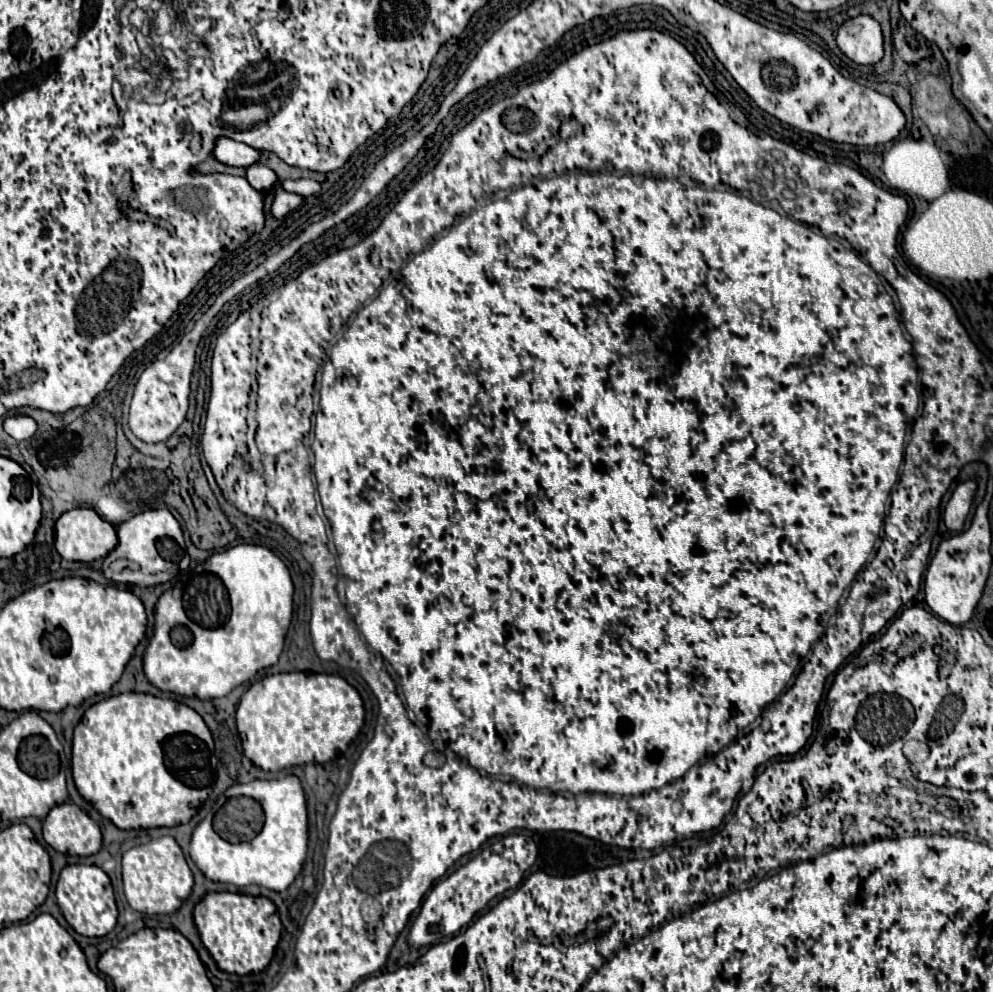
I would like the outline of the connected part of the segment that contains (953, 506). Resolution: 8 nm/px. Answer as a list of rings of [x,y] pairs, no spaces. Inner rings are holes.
[[[965,482],[955,488],[951,500],[945,506],[945,514],[943,514],[945,526],[949,530],[953,530],[953,532],[963,530],[963,524],[965,524],[969,510],[971,510],[973,494],[975,494],[975,482]]]

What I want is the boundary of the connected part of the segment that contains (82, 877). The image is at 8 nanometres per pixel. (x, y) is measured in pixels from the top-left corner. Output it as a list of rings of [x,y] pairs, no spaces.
[[[87,864],[65,866],[61,870],[55,896],[67,924],[81,936],[105,936],[117,924],[117,906],[113,898],[111,880],[97,866],[87,866]]]

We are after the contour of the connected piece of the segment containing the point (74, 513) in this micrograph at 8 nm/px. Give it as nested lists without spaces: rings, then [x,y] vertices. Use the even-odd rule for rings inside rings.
[[[73,508],[65,512],[55,524],[55,548],[65,560],[93,562],[105,558],[117,546],[115,526],[105,522],[93,508]]]

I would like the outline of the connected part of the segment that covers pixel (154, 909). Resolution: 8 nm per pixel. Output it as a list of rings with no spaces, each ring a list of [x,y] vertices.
[[[163,836],[123,854],[123,890],[133,910],[143,914],[173,914],[191,894],[193,874],[175,838]]]

